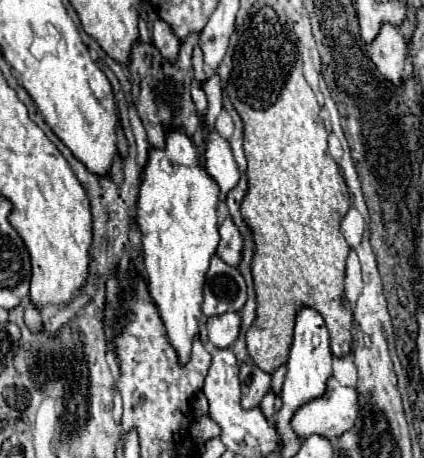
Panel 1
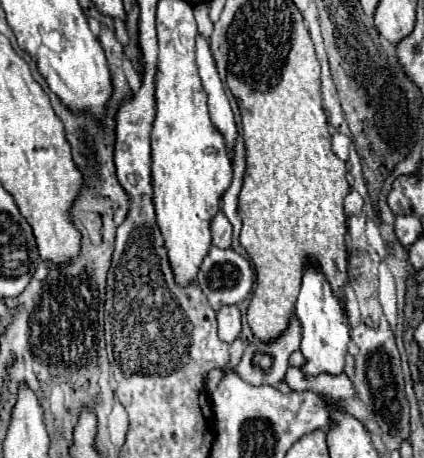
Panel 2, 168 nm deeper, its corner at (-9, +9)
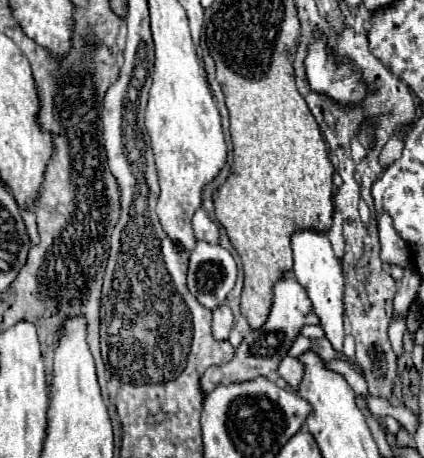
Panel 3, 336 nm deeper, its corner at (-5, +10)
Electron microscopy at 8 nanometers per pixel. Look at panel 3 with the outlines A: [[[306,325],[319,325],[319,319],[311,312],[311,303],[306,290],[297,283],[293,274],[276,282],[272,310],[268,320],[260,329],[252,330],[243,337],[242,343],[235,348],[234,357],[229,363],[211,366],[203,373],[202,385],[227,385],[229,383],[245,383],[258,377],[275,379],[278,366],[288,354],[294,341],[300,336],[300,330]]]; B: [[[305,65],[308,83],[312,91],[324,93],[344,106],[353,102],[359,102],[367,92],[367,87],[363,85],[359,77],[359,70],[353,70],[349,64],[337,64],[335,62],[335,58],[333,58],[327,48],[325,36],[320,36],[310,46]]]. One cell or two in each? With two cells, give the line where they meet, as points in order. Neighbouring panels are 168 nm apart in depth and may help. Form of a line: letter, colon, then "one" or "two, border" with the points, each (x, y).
A: one
B: one

